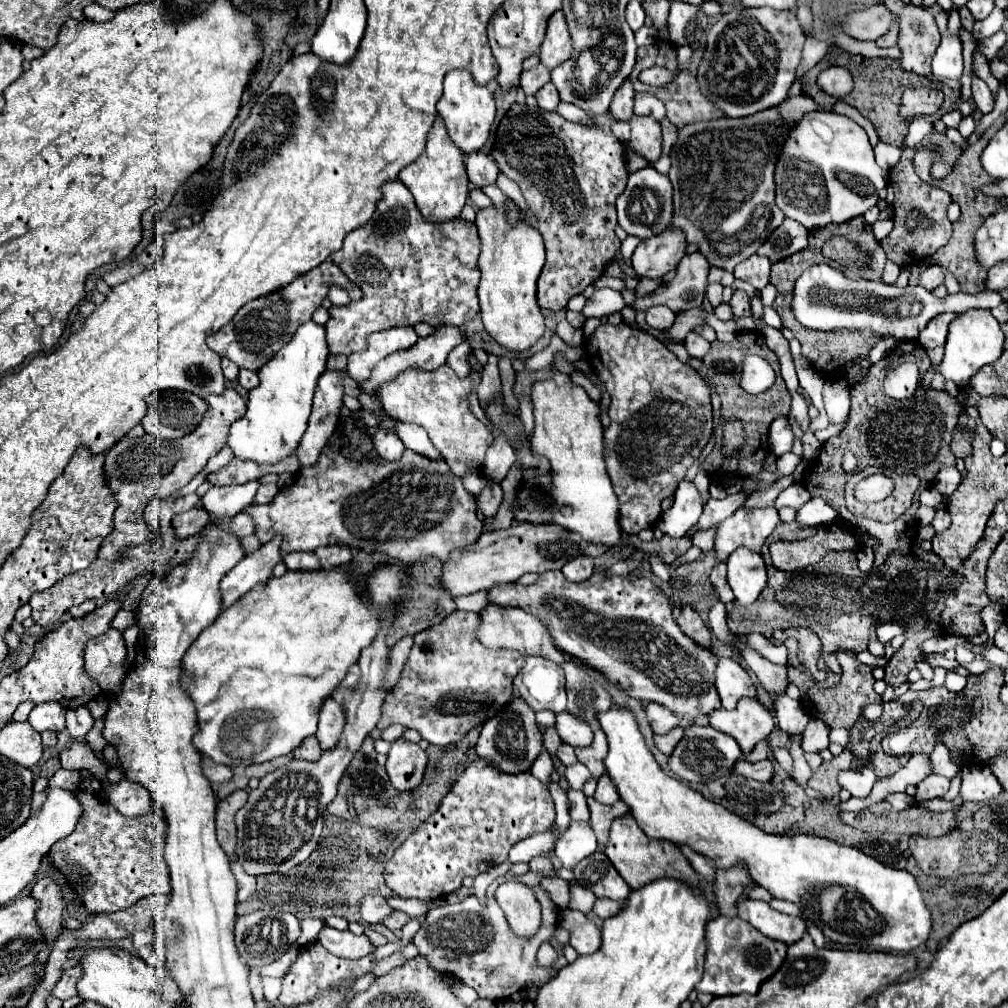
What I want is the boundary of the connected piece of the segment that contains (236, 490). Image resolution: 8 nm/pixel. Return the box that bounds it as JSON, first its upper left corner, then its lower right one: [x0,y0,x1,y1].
[203,482,259,522]

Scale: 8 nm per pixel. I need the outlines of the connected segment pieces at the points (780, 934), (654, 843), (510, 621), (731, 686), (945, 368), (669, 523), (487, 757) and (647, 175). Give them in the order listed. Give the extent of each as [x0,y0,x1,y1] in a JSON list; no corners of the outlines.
[[737,898,805,944],[603,814,699,890],[479,606,563,664],[715,658,755,710],[939,310,1003,386],[659,478,703,536],[475,694,543,774],[617,166,673,240]]

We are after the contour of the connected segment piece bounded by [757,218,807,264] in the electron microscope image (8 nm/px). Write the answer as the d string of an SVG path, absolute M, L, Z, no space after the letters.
M785 218L785 222L763 242L763 246L757 250L761 256L767 256L771 264L789 258L791 254L801 252L807 246L807 228L803 228L799 222Z

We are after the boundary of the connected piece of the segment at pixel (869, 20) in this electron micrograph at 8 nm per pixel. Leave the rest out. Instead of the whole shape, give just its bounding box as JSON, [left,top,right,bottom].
[841,4,895,40]

